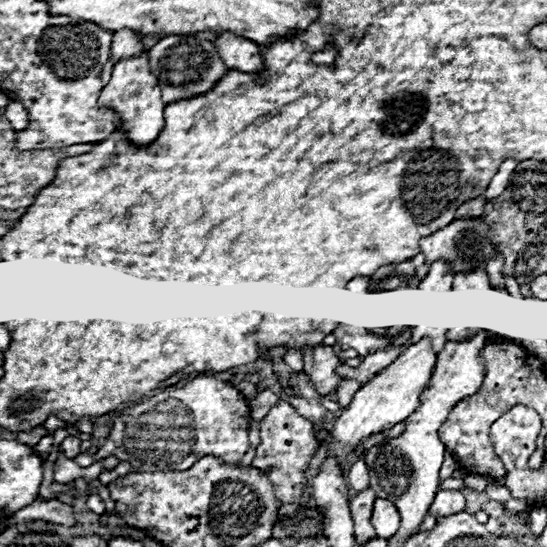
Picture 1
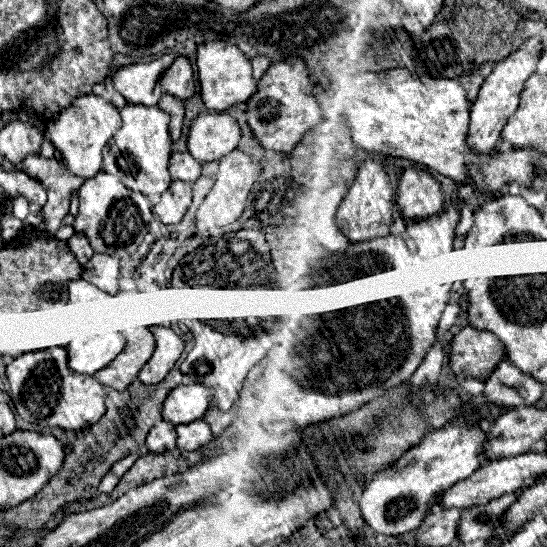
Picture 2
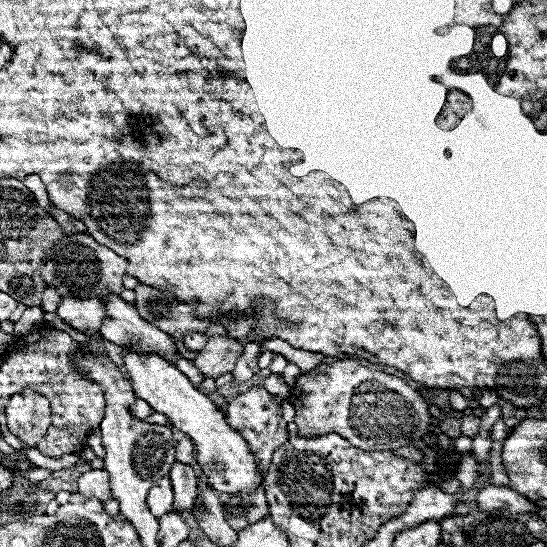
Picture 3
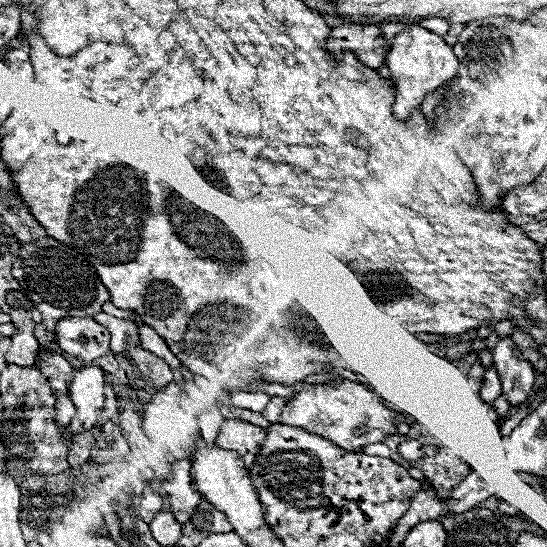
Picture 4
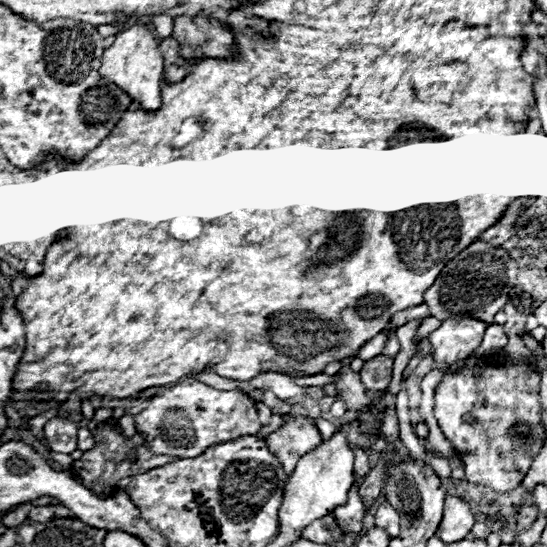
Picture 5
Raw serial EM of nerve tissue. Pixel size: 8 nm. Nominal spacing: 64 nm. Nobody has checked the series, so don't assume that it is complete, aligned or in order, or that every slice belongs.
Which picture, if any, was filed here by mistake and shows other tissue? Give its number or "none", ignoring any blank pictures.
2

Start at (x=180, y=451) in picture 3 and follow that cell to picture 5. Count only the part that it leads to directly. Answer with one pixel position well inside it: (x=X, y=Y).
(x=362, y=468)

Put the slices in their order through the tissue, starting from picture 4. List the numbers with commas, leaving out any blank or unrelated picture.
4, 5, 3, 1

